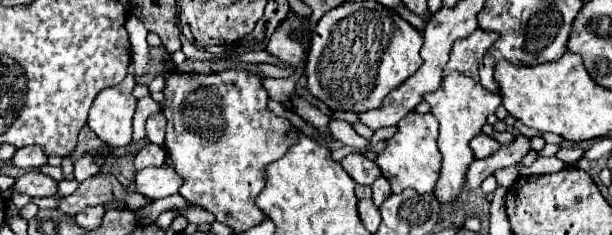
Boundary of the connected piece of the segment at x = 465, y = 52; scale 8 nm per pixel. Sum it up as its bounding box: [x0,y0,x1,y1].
[424,30,502,204]

